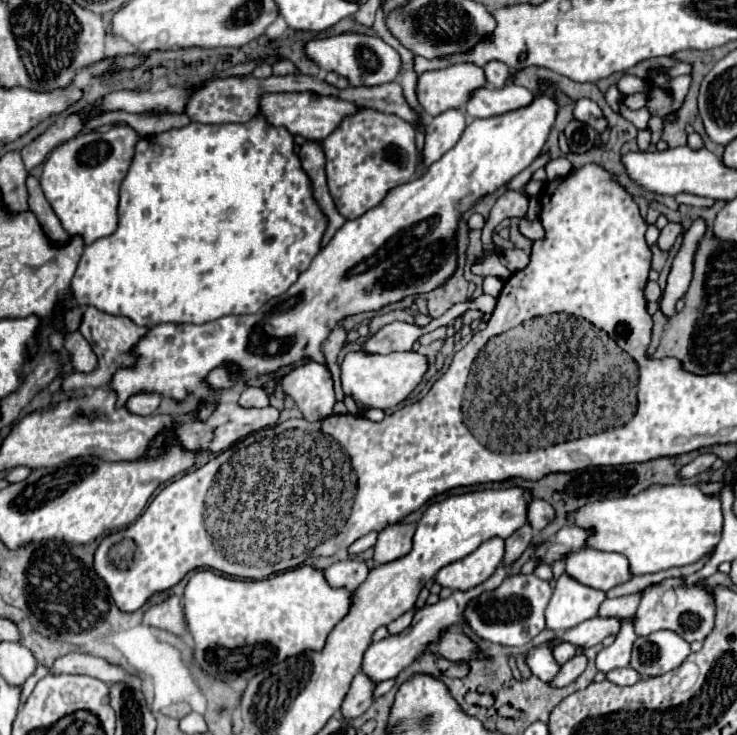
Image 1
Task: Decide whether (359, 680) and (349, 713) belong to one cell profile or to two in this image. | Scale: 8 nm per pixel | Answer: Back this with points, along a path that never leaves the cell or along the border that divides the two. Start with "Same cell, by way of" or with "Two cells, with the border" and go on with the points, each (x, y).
Same cell, by way of (358, 697)

